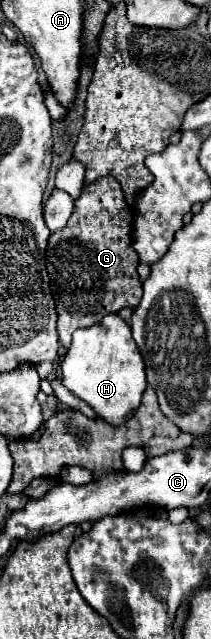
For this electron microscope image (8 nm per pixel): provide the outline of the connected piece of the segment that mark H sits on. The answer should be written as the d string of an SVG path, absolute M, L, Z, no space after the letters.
M111 314L91 328L77 330L73 334L73 344L61 362L63 386L87 402L97 416L113 426L121 426L131 418L131 414L139 408L147 386L143 358L139 356L137 344L131 340L129 324L117 314Z

